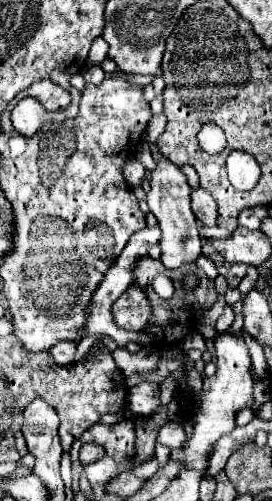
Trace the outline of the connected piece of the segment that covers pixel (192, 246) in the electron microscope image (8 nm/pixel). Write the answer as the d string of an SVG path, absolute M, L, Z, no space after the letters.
M162 158L160 162L156 162L150 186L152 186L152 190L148 192L146 202L148 202L150 212L156 216L160 230L162 230L162 238L160 238L162 256L160 256L160 262L170 270L176 270L182 264L196 262L198 256L200 256L202 238L198 236L198 222L196 222L196 216L190 208L192 188L188 186L186 176L180 172L178 166L174 166L170 160Z

